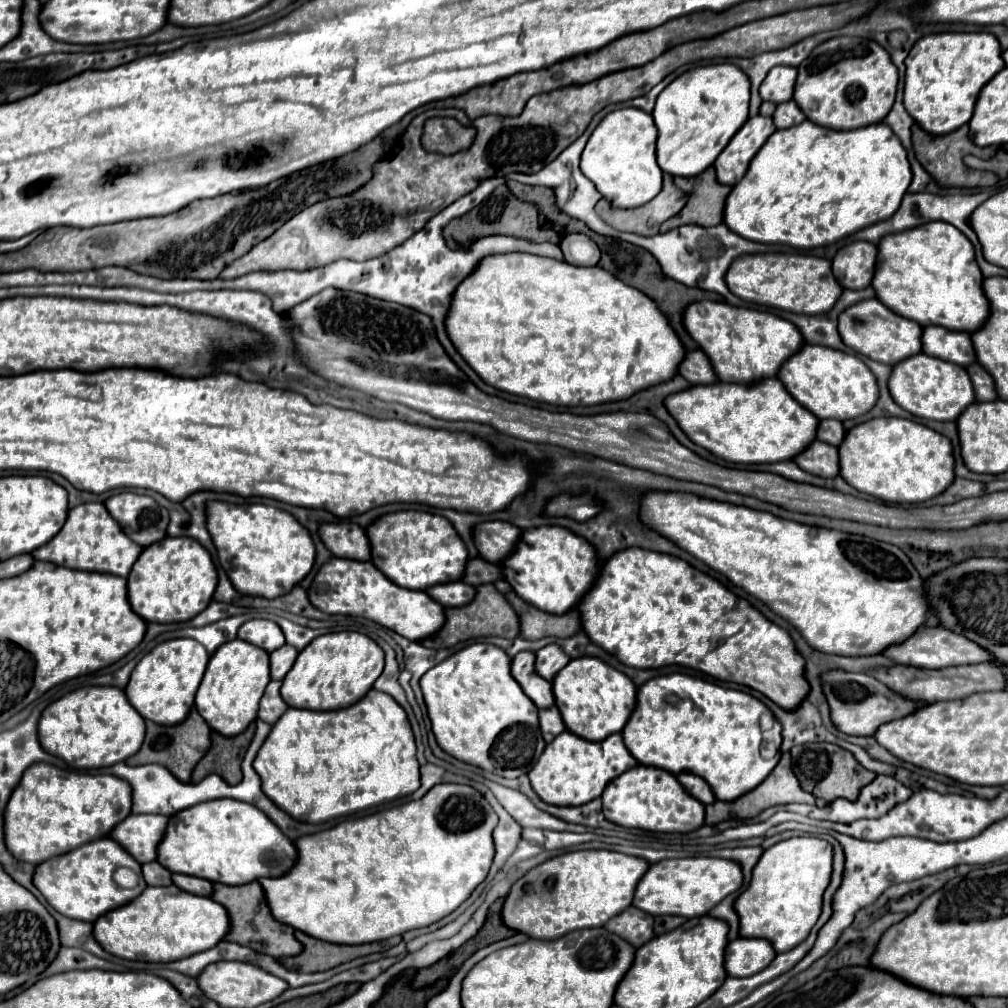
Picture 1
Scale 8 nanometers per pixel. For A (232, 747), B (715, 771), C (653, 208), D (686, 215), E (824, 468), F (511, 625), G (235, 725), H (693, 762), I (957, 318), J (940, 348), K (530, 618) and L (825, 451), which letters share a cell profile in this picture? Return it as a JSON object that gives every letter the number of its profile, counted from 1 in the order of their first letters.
{"A":1,"B":2,"C":3,"D":4,"E":5,"F":6,"G":7,"H":2,"I":8,"J":9,"K":10,"L":5}

